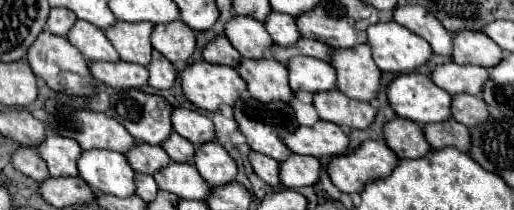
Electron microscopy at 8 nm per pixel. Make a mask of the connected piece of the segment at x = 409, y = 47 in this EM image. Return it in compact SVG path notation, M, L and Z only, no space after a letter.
M395 20L373 24L367 30L367 36L373 60L383 72L407 74L427 64L433 56L427 40L411 34Z

